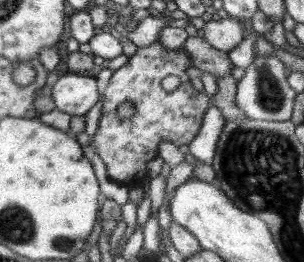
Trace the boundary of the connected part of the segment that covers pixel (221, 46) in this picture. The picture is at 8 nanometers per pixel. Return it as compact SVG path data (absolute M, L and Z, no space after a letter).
M216 17L201 23L205 41L215 49L229 52L243 41L242 23L233 18Z

